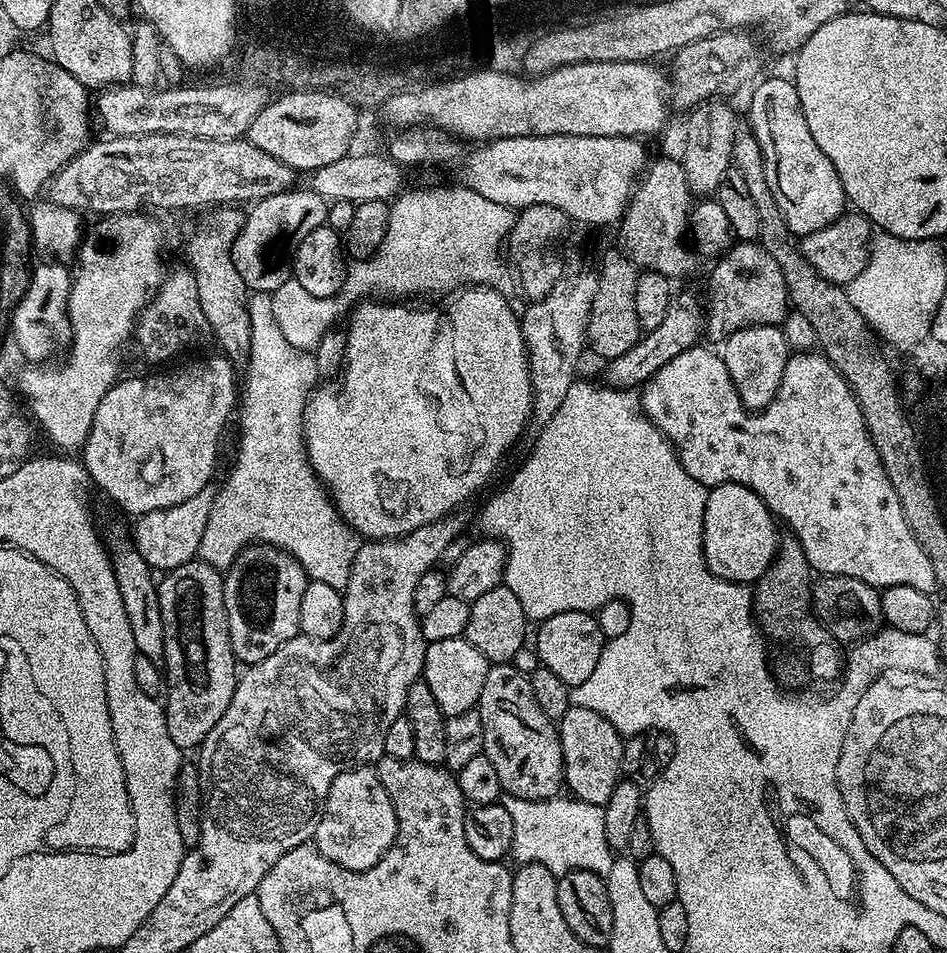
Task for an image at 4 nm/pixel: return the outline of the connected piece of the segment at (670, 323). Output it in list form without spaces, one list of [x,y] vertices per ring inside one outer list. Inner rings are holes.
[[[684,296],[677,299],[668,307],[666,318],[662,318],[659,326],[654,326],[654,330],[644,332],[640,341],[634,346],[630,346],[625,354],[619,355],[618,358],[609,361],[608,378],[611,387],[617,387],[621,390],[638,388],[647,383],[647,380],[661,369],[666,362],[678,354],[682,354],[682,350],[690,350],[697,347],[701,332],[702,336],[702,308],[696,305],[696,300],[692,296]]]

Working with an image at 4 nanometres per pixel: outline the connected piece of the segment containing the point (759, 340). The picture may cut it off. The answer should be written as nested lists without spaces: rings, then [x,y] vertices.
[[[751,324],[748,328],[740,328],[734,334],[730,334],[722,342],[722,358],[726,362],[726,370],[734,396],[745,404],[745,409],[759,410],[765,408],[774,398],[778,386],[782,382],[782,374],[786,370],[786,362],[790,355],[790,349],[784,337],[783,327],[774,324]]]

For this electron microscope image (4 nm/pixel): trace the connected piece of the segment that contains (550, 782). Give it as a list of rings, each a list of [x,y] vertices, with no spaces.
[[[513,664],[491,665],[479,702],[483,755],[494,762],[501,789],[523,800],[555,800],[564,788],[564,763],[557,725],[538,706],[532,681]]]

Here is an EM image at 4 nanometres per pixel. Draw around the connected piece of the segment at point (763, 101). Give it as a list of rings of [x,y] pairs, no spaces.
[[[780,76],[762,80],[752,88],[757,87],[752,92],[747,123],[758,138],[758,146],[762,148],[770,194],[774,194],[774,202],[778,202],[778,210],[782,210],[792,235],[803,238],[830,226],[830,222],[844,215],[844,187],[838,178],[838,170],[834,170],[834,162],[830,162],[830,158],[818,150],[818,142],[814,142],[810,134],[810,126],[806,126],[795,83]]]

